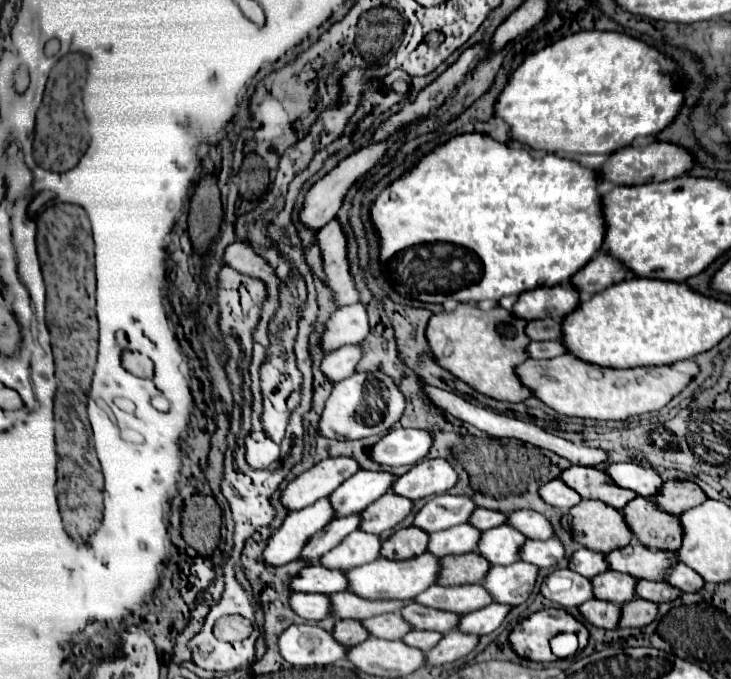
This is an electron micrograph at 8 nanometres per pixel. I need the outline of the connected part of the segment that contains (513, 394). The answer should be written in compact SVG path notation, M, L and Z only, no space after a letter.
M508 294L500 300L477 303L459 302L452 312L438 312L428 322L428 342L438 364L478 392L508 402L524 402L532 396L532 390L524 386L514 372L514 368L528 358L530 344L526 320L514 316L511 311L519 295Z

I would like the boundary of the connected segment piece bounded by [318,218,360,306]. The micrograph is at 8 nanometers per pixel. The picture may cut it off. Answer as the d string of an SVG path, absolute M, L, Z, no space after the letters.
M338 218L330 220L324 228L320 228L318 242L324 258L324 270L330 280L330 290L334 292L338 306L356 304L360 300L360 292L350 274L346 234Z

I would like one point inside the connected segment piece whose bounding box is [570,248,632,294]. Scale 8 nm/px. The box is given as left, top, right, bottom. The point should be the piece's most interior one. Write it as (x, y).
(603, 271)

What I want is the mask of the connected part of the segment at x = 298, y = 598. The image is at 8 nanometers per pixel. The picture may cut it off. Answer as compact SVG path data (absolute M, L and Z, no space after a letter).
M294 592L290 596L290 606L306 620L322 620L332 614L330 598L318 592Z

